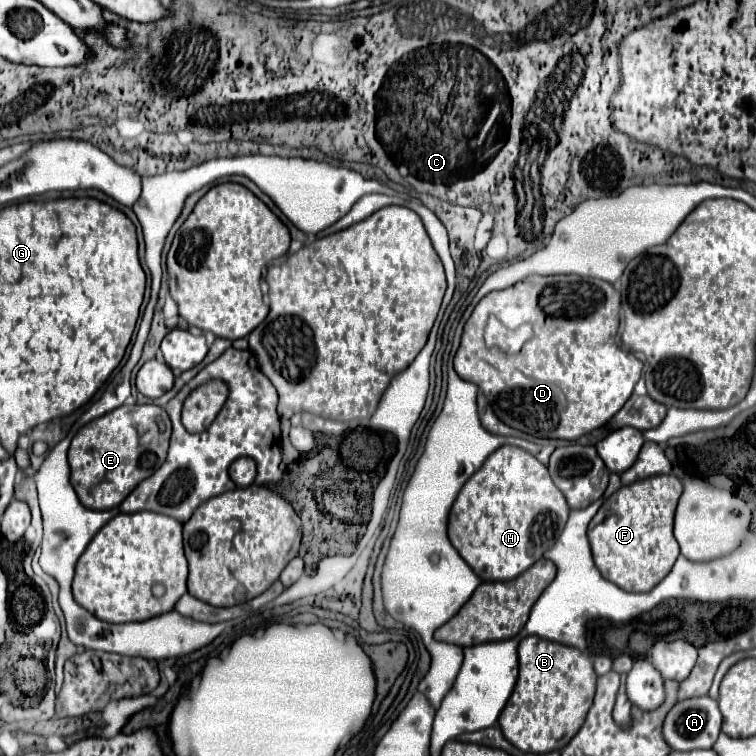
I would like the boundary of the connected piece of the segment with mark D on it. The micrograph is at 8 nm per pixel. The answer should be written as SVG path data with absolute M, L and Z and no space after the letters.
M527 277L477 303L465 323L453 367L461 379L475 383L485 393L505 425L533 437L575 441L607 425L641 377L643 363L615 343L619 307L621 295L601 279Z

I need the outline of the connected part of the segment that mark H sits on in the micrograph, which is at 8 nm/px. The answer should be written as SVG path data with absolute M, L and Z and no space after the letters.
M503 445L491 453L481 469L463 485L449 511L447 529L453 547L471 565L477 577L483 581L509 581L527 571L537 559L543 557L547 549L553 547L567 523L567 517L569 507L563 493L559 493L559 489L553 485L547 467L525 449Z

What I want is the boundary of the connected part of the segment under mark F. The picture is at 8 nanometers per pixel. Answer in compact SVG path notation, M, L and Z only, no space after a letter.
M653 475L615 491L589 523L593 561L601 575L621 589L639 593L651 591L673 567L679 545L673 537L673 515L683 485L675 475Z

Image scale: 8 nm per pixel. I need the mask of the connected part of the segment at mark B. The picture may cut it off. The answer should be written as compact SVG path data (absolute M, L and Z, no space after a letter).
M525 637L519 643L519 677L517 685L499 715L499 727L509 743L527 753L549 753L563 749L585 721L593 703L597 675L593 663L579 649Z

